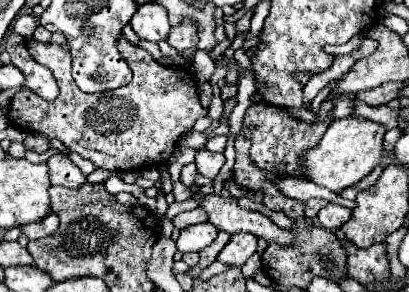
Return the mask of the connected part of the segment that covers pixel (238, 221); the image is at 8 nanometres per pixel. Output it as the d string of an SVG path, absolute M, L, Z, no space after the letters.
M209 195L207 199L203 199L203 209L207 211L209 221L219 231L225 231L229 235L245 231L281 247L295 245L295 233L291 233L293 229L281 229L263 213L241 209L235 197L221 199L219 195Z

